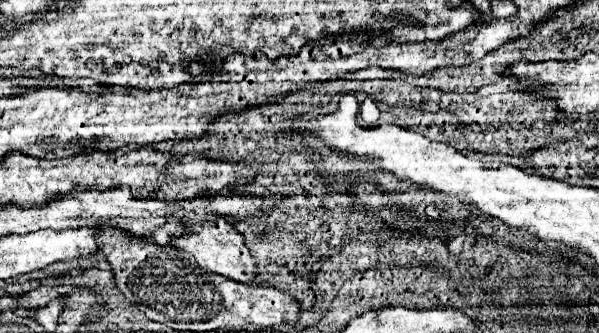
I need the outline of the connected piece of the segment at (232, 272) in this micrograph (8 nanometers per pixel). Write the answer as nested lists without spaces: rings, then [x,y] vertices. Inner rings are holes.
[[[217,218],[217,220],[209,220],[203,222],[203,226],[199,226],[197,232],[191,232],[189,236],[181,236],[175,240],[175,246],[193,254],[197,264],[207,270],[207,272],[215,272],[221,276],[227,276],[235,282],[243,282],[243,284],[255,284],[257,278],[257,264],[255,258],[251,256],[249,248],[243,242],[243,236],[225,220],[225,218]]]

